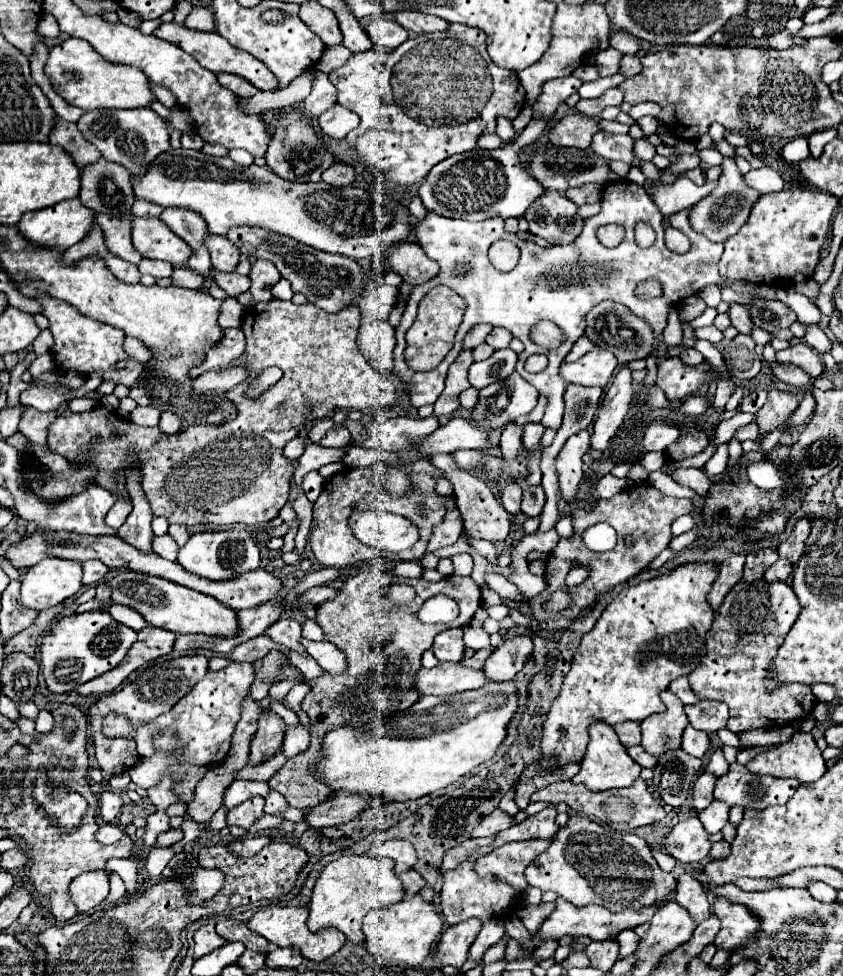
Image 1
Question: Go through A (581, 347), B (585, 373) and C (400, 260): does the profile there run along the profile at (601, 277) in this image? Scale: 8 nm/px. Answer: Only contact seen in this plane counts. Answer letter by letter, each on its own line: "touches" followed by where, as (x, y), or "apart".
A: touches (573, 345)
B: touches (561, 374)
C: touches (430, 259)

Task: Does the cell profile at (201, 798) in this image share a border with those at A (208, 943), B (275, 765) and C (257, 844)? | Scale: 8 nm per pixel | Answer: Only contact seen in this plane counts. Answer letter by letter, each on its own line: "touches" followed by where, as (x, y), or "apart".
A: apart
B: touches (240, 769)
C: apart

